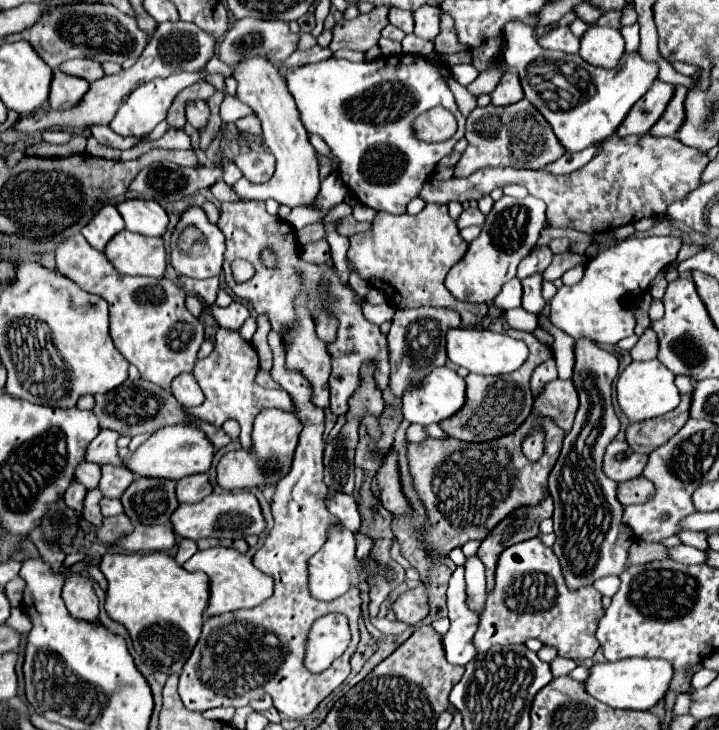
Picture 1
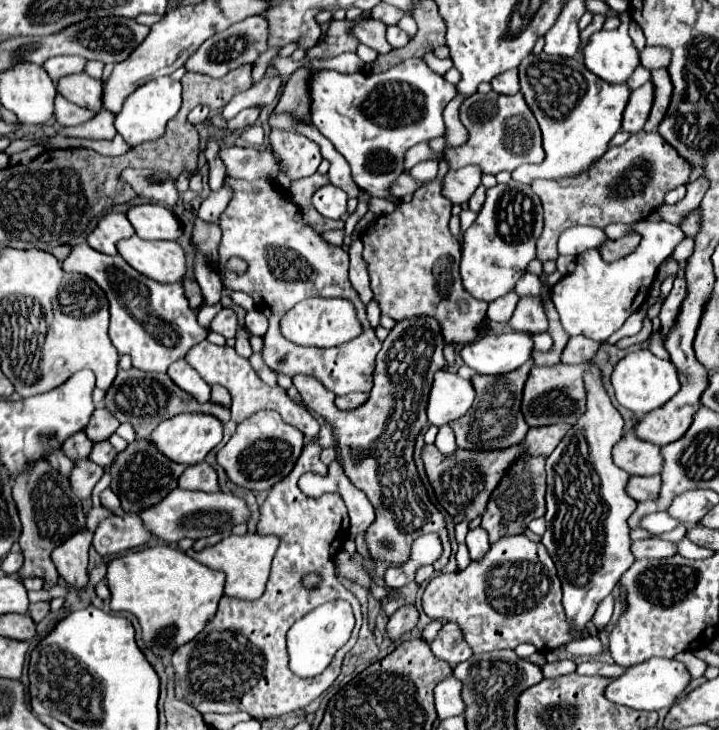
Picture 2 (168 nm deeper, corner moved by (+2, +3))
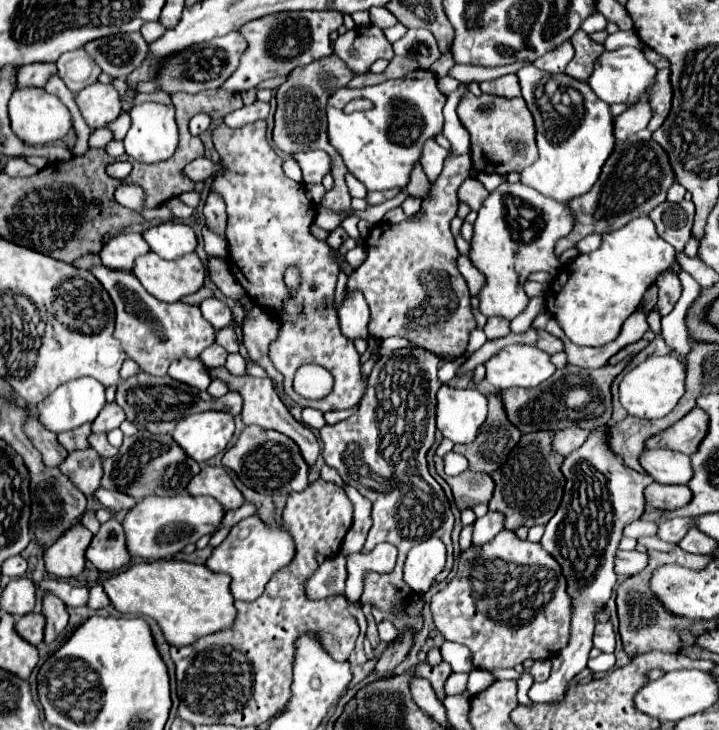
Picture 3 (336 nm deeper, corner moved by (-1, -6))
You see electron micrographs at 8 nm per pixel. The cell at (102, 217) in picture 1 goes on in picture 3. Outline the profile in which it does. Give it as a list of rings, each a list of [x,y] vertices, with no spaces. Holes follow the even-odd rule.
[[[122,232],[112,236],[100,250],[100,260],[106,268],[112,270],[132,270],[134,260],[150,252],[150,246],[136,232]]]

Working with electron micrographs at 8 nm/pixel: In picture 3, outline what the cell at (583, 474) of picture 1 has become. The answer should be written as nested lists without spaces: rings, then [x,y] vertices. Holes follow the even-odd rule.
[[[608,426],[594,428],[588,440],[568,454],[560,466],[560,472],[566,478],[564,496],[556,514],[546,524],[540,544],[562,566],[562,574],[568,584],[566,590],[572,598],[572,626],[568,646],[552,658],[550,678],[546,682],[532,684],[528,692],[532,702],[560,700],[568,688],[568,680],[586,668],[588,654],[592,650],[596,614],[606,608],[606,602],[618,582],[614,560],[622,530],[626,524],[644,514],[644,488],[652,482],[652,478],[624,466],[620,454],[612,452],[608,438]]]

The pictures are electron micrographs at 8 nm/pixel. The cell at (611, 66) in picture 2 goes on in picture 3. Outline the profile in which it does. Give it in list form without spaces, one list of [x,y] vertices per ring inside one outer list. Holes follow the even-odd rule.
[[[618,48],[618,50],[604,50],[600,58],[594,62],[594,72],[588,80],[590,88],[596,92],[598,98],[602,98],[606,104],[616,104],[616,102],[630,102],[636,104],[640,96],[646,94],[646,88],[654,82],[656,70],[650,62],[646,62],[642,50],[638,48]]]

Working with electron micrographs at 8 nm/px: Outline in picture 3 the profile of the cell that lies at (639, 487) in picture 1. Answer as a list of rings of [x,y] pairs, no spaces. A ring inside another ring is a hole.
[[[652,482],[644,490],[646,504],[658,510],[674,510],[684,504],[688,504],[688,498],[692,498],[688,486],[664,486],[658,482]]]

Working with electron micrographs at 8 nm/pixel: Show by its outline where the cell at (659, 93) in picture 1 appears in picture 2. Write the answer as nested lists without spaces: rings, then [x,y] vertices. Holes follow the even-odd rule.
[[[649,81],[649,83],[641,85],[639,89],[635,89],[629,95],[627,107],[623,111],[623,125],[621,125],[621,129],[623,131],[631,131],[631,133],[641,131],[645,121],[647,121],[647,117],[649,117],[651,105],[653,105],[653,83]]]

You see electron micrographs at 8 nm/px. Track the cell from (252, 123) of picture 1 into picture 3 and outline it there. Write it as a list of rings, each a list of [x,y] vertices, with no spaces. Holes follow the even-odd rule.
[[[258,120],[242,128],[228,128],[224,122],[218,124],[212,130],[212,142],[218,150],[224,170],[218,174],[212,182],[212,190],[222,194],[226,202],[226,214],[228,214],[228,226],[226,226],[226,238],[228,238],[228,264],[244,292],[256,302],[256,306],[262,306],[276,316],[280,322],[278,338],[270,344],[270,360],[274,368],[284,376],[284,390],[286,394],[298,402],[302,408],[310,406],[320,412],[328,410],[344,410],[354,408],[362,402],[368,380],[362,374],[360,368],[360,354],[354,348],[354,342],[346,338],[340,330],[338,322],[338,310],[334,306],[334,290],[336,280],[340,272],[340,264],[334,258],[334,248],[328,246],[328,242],[318,240],[310,232],[310,224],[316,218],[316,206],[306,198],[304,186],[300,182],[292,182],[284,176],[282,169],[283,159],[280,158],[270,144],[266,142],[266,122]],[[294,266],[300,274],[300,286],[296,290],[290,290],[284,282],[284,270]],[[300,364],[320,364],[334,376],[334,388],[326,398],[320,400],[308,400],[294,392],[292,380]]]

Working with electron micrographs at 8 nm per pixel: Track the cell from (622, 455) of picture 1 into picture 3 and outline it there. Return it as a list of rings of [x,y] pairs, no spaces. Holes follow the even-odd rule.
[[[644,450],[640,454],[640,466],[660,484],[686,484],[692,478],[688,456],[672,450]]]

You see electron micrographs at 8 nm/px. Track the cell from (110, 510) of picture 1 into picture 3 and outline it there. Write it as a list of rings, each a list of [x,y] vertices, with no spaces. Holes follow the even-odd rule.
[[[100,488],[96,492],[96,498],[100,500],[100,504],[112,512],[118,512],[118,510],[130,510],[136,502],[132,502],[132,498],[128,498],[126,494],[120,494],[120,492],[114,492],[114,490],[106,490],[106,488]]]

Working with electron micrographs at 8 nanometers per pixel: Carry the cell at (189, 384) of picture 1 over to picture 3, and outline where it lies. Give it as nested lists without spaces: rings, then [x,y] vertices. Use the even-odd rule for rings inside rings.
[[[182,358],[182,360],[172,362],[172,366],[168,368],[168,376],[198,390],[206,390],[210,384],[208,372],[204,370],[204,364],[198,358],[196,360]]]

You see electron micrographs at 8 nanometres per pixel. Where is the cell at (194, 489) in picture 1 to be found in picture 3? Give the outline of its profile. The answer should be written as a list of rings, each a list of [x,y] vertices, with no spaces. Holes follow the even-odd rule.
[[[204,466],[188,484],[188,494],[190,496],[212,496],[216,498],[224,510],[232,510],[244,504],[242,494],[238,492],[238,488],[232,484],[230,476],[226,474],[224,468],[212,468],[212,466]]]

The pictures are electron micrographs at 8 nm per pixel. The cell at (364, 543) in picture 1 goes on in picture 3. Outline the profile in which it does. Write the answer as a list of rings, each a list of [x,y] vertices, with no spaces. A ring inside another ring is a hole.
[[[426,538],[413,546],[404,565],[404,582],[416,594],[424,594],[432,580],[444,570],[446,546],[440,538]]]

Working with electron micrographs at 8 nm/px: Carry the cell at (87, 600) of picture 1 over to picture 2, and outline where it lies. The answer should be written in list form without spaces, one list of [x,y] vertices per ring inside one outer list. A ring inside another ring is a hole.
[[[83,529],[63,541],[57,549],[53,549],[51,559],[59,571],[59,575],[75,589],[83,589],[87,583],[87,561],[89,561],[89,547],[91,547],[93,533]]]

